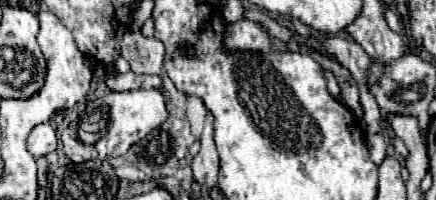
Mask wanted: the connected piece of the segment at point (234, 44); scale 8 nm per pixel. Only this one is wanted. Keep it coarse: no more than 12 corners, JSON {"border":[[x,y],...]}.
{"border":[[248,18],[226,28],[228,50],[272,50],[270,32]]}

